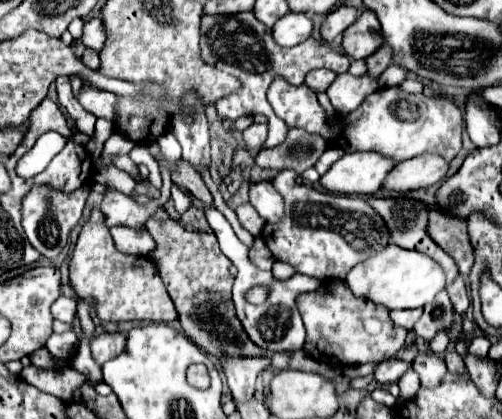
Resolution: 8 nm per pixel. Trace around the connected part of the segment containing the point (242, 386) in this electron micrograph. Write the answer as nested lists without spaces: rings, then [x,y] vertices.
[[[268,354],[268,358],[230,358],[230,356],[222,356],[220,358],[220,364],[222,364],[222,370],[226,374],[226,382],[228,382],[228,388],[232,392],[234,398],[238,400],[244,400],[244,398],[250,398],[254,394],[254,382],[256,382],[256,376],[270,368],[270,362],[272,362],[272,356]]]

